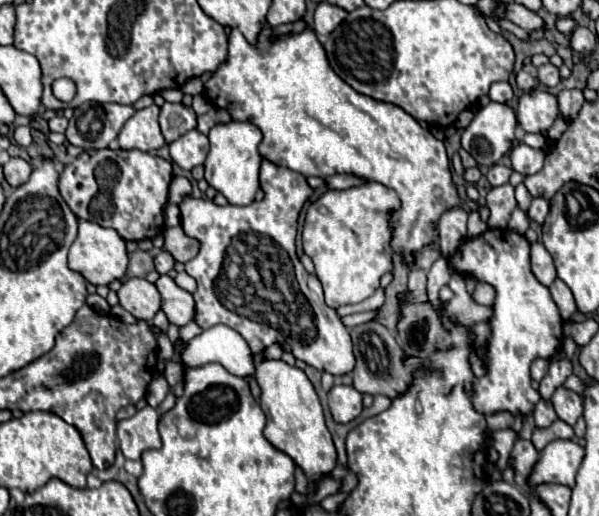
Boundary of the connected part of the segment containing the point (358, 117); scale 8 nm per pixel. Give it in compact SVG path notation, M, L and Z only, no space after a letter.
M234 29L228 39L228 61L220 65L210 81L204 83L206 97L216 107L228 109L232 113L232 119L254 123L262 131L262 157L274 161L276 165L290 167L304 177L354 173L358 177L394 189L402 201L402 207L400 211L392 213L392 247L396 251L412 255L408 257L408 261L414 261L414 255L424 245L438 239L438 231L434 225L438 223L440 215L460 203L458 193L452 185L452 171L446 157L444 141L436 139L428 129L420 127L418 121L412 119L404 109L390 103L374 101L346 85L330 69L326 51L312 31L306 29L298 35L282 37L272 45L268 41L268 35L270 31L264 29L260 33L258 45L254 47L242 37L238 29Z

